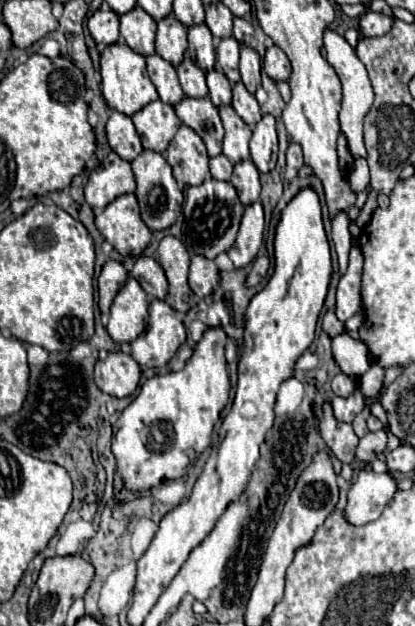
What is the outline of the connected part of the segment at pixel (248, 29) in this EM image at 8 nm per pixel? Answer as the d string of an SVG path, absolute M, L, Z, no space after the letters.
M237 17L235 19L235 25L233 25L233 37L237 41L241 41L243 45L249 45L251 39L253 39L253 25L247 19Z

